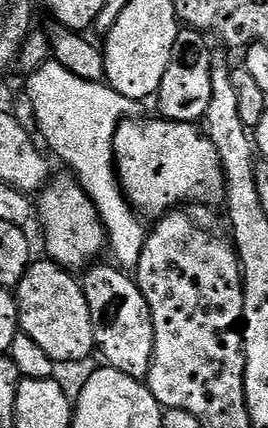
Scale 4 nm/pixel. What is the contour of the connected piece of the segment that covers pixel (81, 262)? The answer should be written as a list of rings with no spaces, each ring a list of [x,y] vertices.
[[[55,177],[42,187],[37,195],[38,202],[36,198],[36,218],[42,221],[42,234],[46,237],[45,257],[51,262],[58,263],[59,266],[86,268],[97,259],[94,257],[101,250],[107,249],[106,229],[103,228],[96,208],[84,192],[84,188],[78,185],[73,177],[65,177],[58,179]]]

